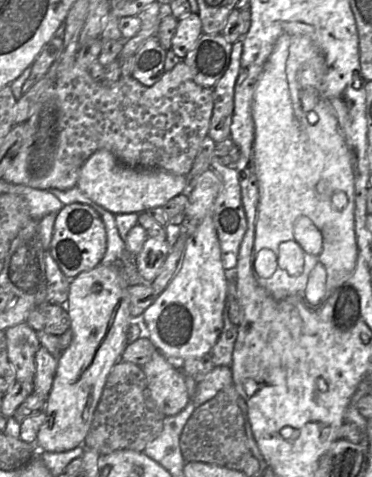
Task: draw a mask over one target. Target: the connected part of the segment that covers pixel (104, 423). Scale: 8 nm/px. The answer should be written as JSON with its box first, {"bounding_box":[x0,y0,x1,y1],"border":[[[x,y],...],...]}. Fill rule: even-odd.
{"bounding_box":[84,362,165,455],"border":[[[118,362],[107,376],[84,443],[86,447],[96,450],[100,455],[110,454],[117,450],[143,452],[146,445],[161,433],[164,419],[165,415],[157,408],[150,396],[142,368],[133,363]]]}

